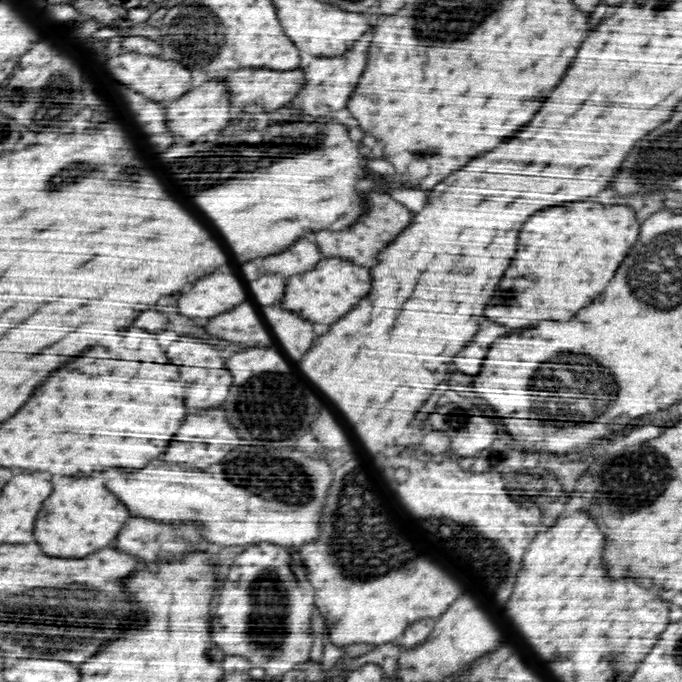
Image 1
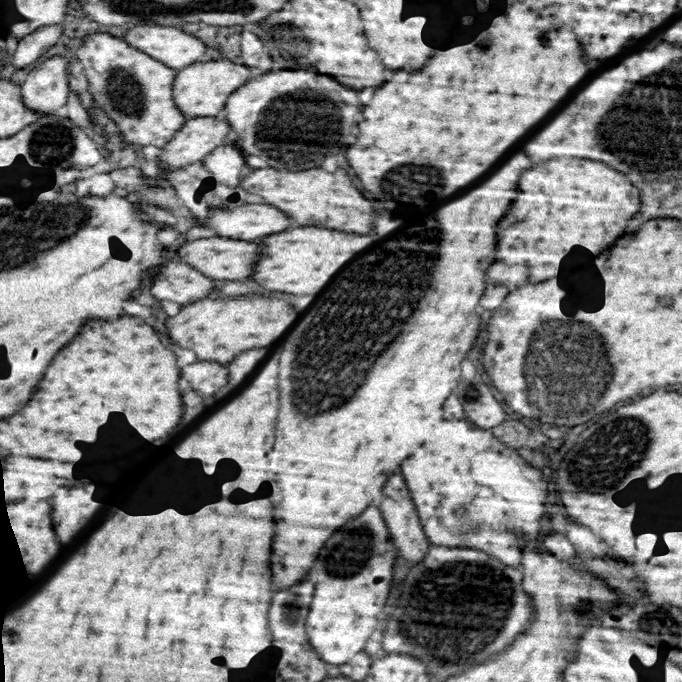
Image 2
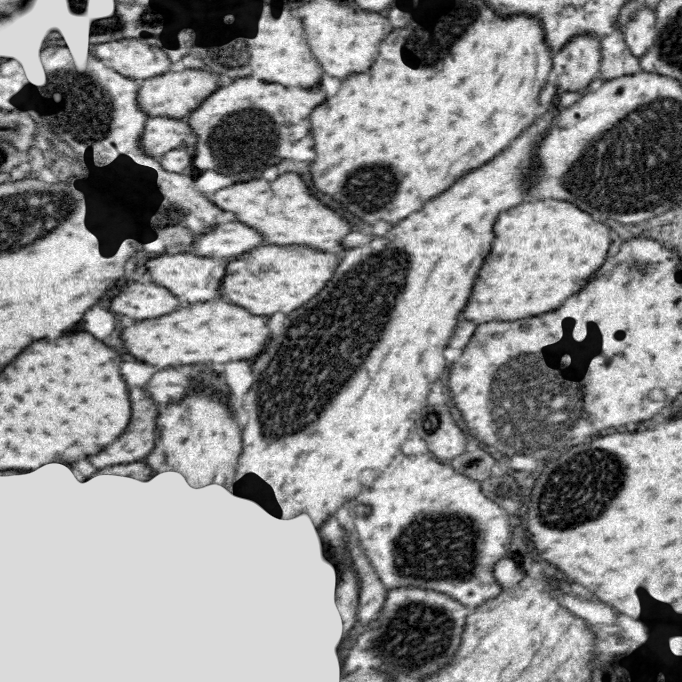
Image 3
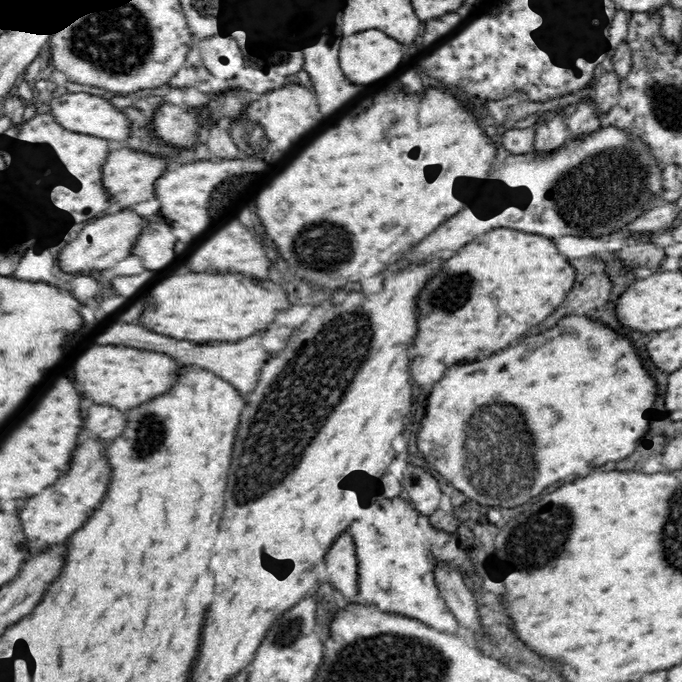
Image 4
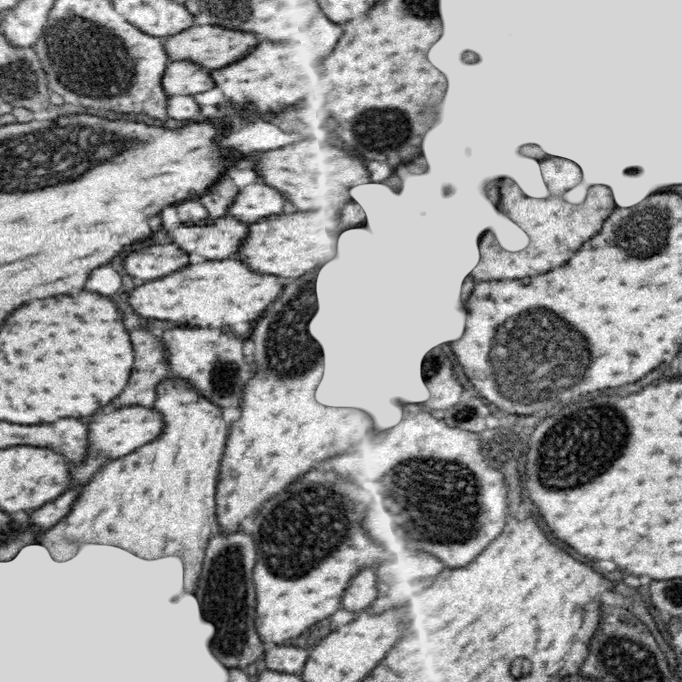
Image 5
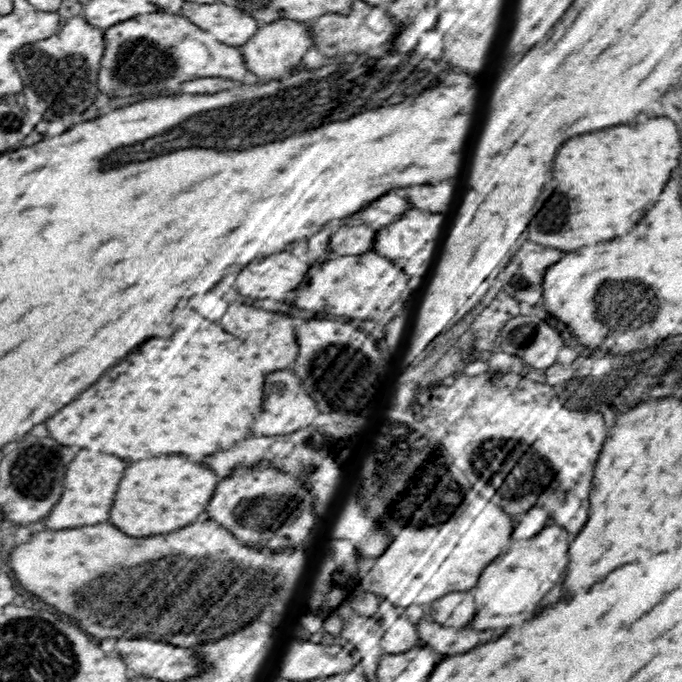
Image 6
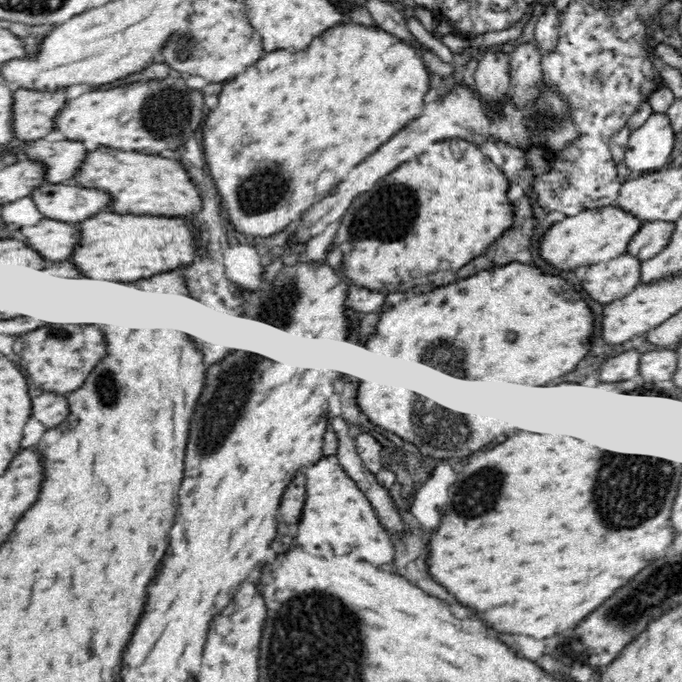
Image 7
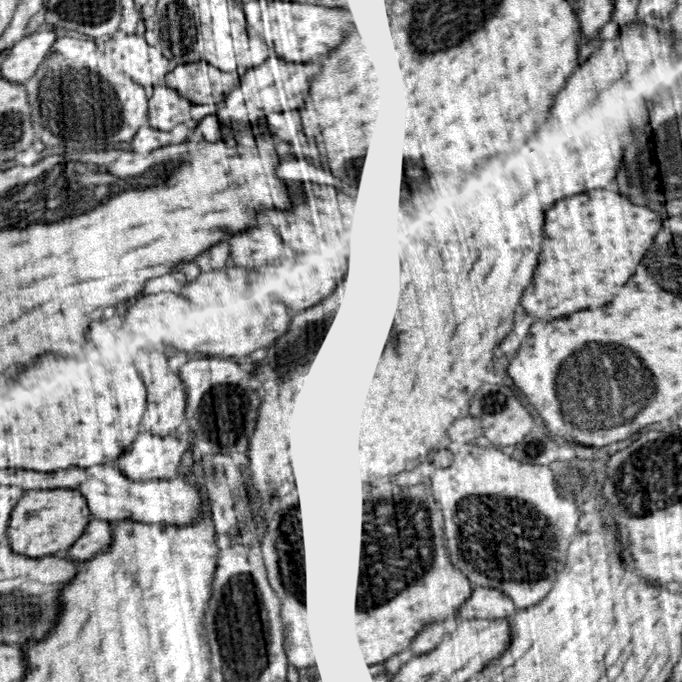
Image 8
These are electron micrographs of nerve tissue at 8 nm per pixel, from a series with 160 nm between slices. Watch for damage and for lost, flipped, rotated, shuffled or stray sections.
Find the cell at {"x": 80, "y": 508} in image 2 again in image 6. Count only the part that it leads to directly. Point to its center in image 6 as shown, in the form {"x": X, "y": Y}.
{"x": 164, "y": 493}

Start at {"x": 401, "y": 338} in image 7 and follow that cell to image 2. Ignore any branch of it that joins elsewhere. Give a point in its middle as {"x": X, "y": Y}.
{"x": 648, "y": 314}

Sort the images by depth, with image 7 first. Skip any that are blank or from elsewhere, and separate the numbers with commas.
7, 4, 2, 3, 5, 8, 1, 6

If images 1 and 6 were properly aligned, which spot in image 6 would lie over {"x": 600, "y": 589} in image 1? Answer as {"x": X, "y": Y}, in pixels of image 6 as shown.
{"x": 663, "y": 509}

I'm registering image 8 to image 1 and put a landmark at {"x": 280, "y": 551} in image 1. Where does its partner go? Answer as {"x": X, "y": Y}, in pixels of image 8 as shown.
{"x": 252, "y": 560}

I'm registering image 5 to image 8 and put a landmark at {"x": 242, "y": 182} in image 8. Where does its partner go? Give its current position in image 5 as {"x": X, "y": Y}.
{"x": 277, "y": 143}

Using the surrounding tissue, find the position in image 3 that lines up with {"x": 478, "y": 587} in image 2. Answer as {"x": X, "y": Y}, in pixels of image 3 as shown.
{"x": 423, "y": 621}

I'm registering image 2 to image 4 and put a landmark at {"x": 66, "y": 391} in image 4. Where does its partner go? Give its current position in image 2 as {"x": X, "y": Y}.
{"x": 147, "y": 351}

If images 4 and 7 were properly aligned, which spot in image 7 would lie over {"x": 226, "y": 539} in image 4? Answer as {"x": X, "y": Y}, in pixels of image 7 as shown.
{"x": 187, "y": 506}

